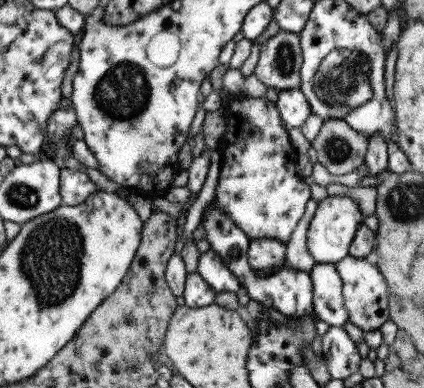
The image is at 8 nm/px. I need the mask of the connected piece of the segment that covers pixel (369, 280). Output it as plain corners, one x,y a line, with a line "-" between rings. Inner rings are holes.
348,256
338,262
336,268
343,282
343,297
351,323
358,326
362,332
378,330
378,327
388,319
386,285
382,279
384,275
378,273
376,265
370,265
366,259
358,259
354,256

